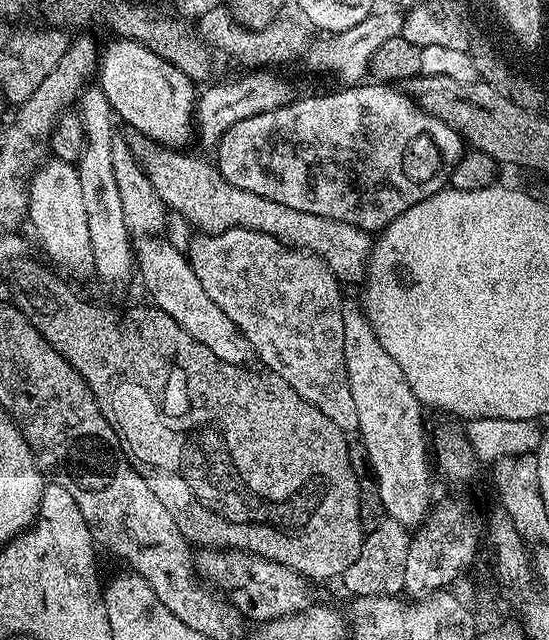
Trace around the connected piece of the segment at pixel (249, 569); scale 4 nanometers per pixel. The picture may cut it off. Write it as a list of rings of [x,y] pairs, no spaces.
[[[204,549],[195,556],[196,570],[205,583],[223,593],[245,620],[253,624],[293,615],[313,606],[312,587],[305,575],[273,559],[243,549]]]

